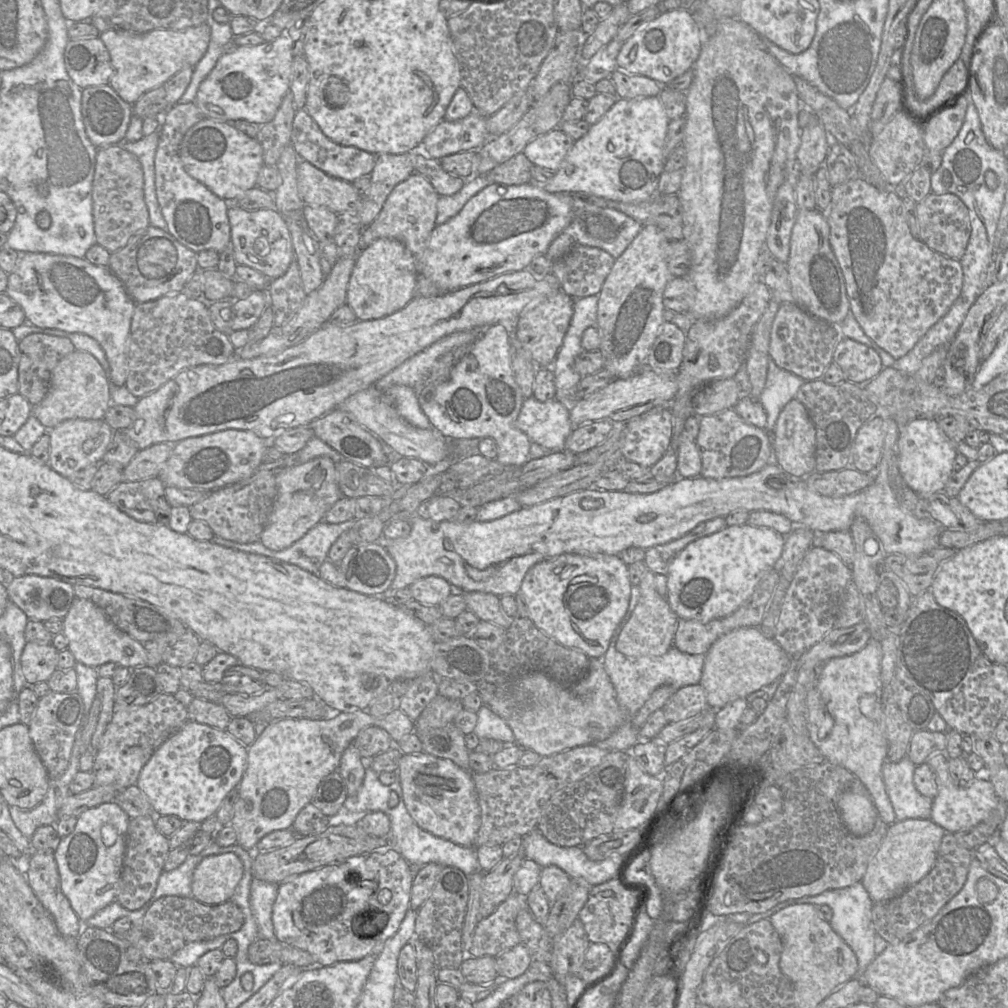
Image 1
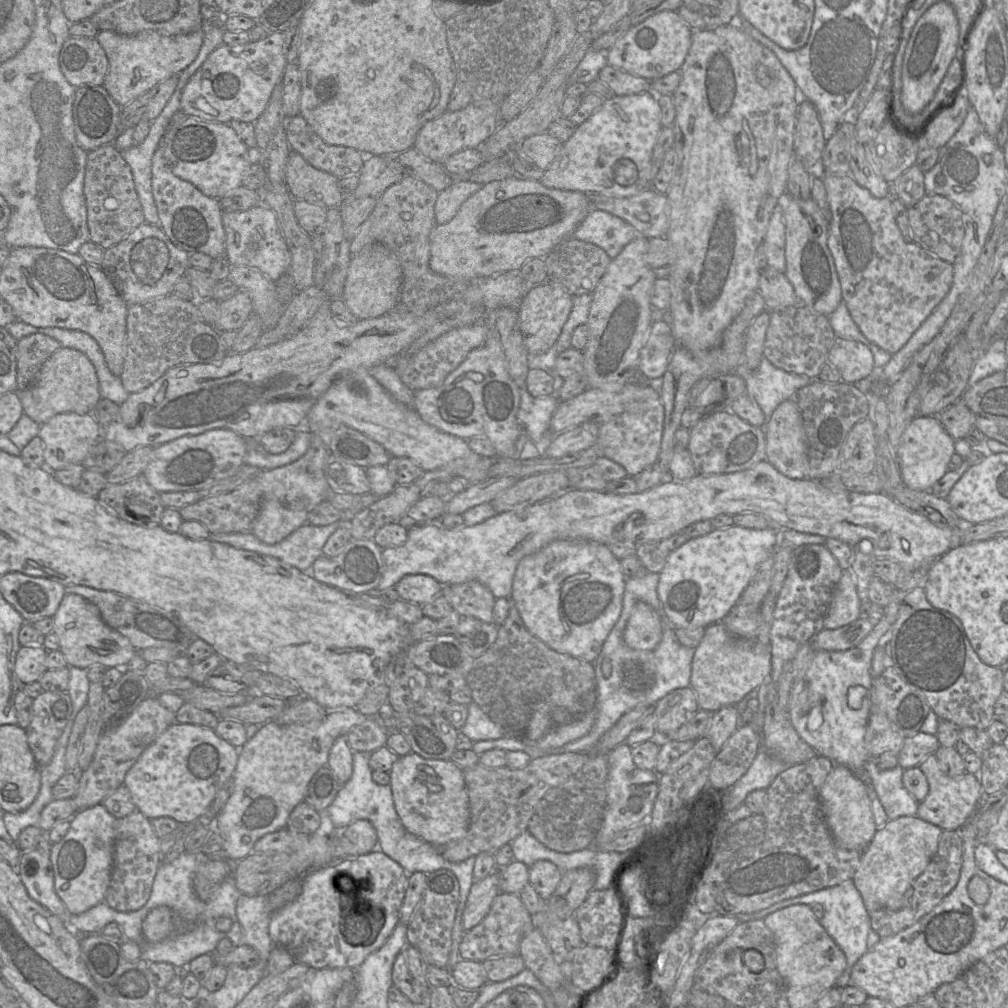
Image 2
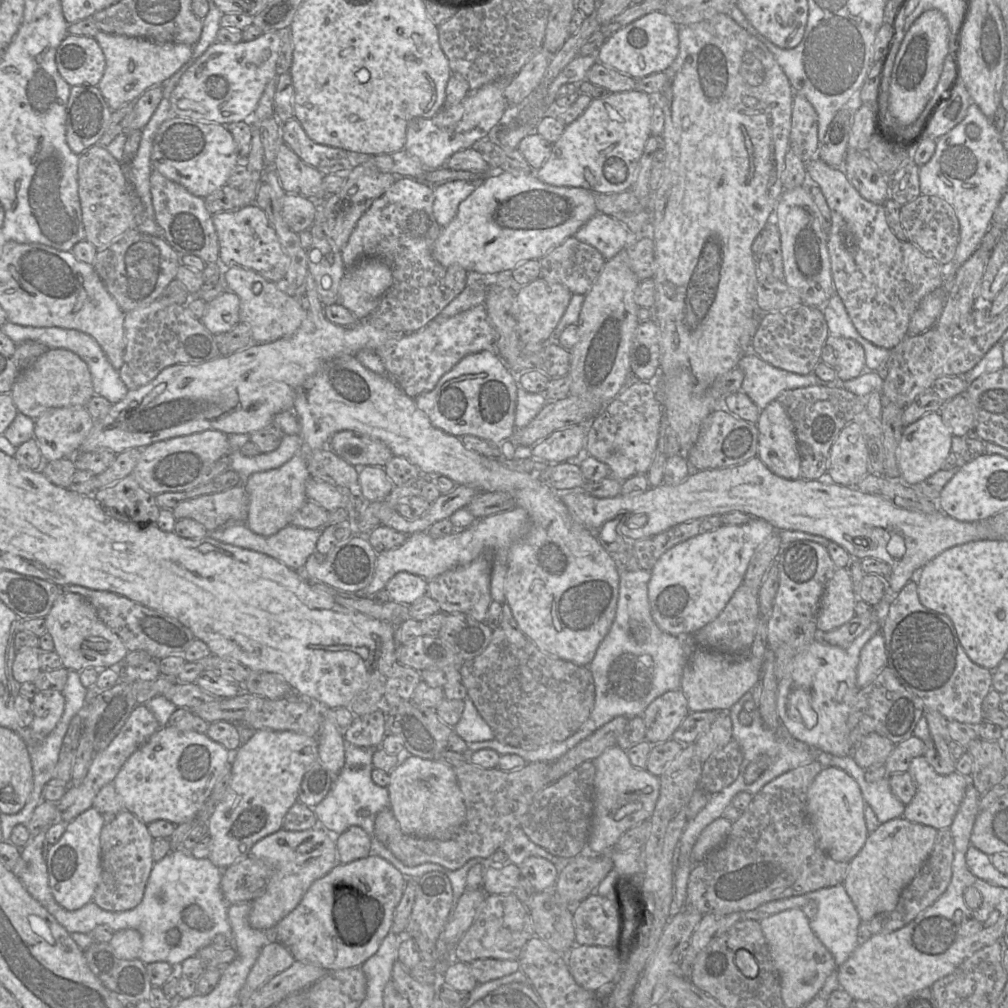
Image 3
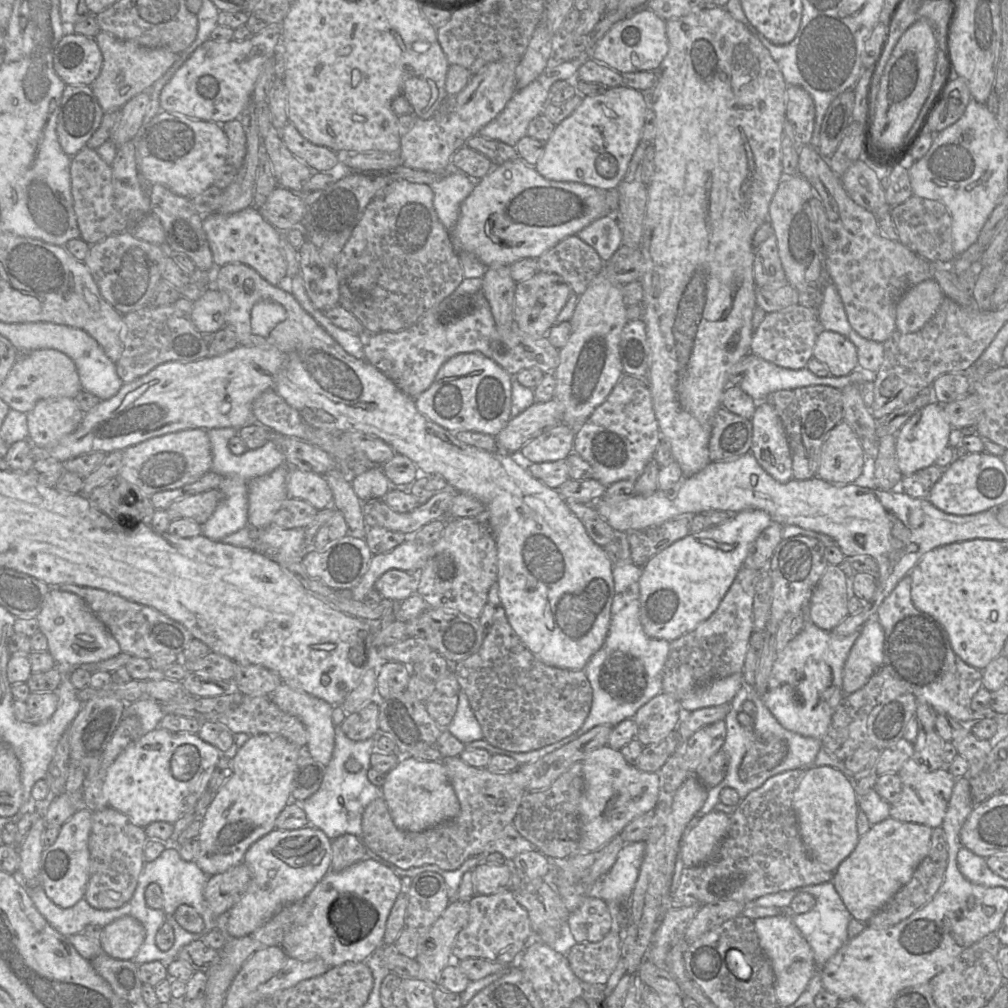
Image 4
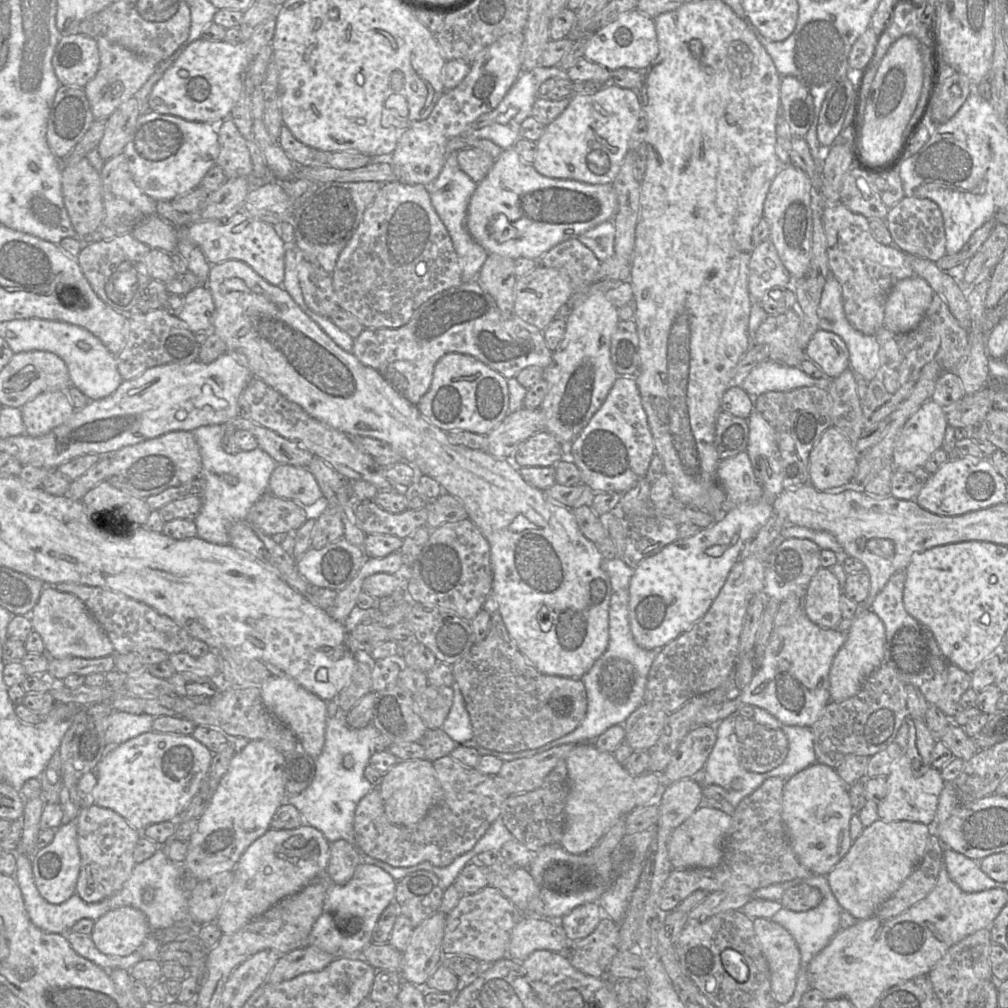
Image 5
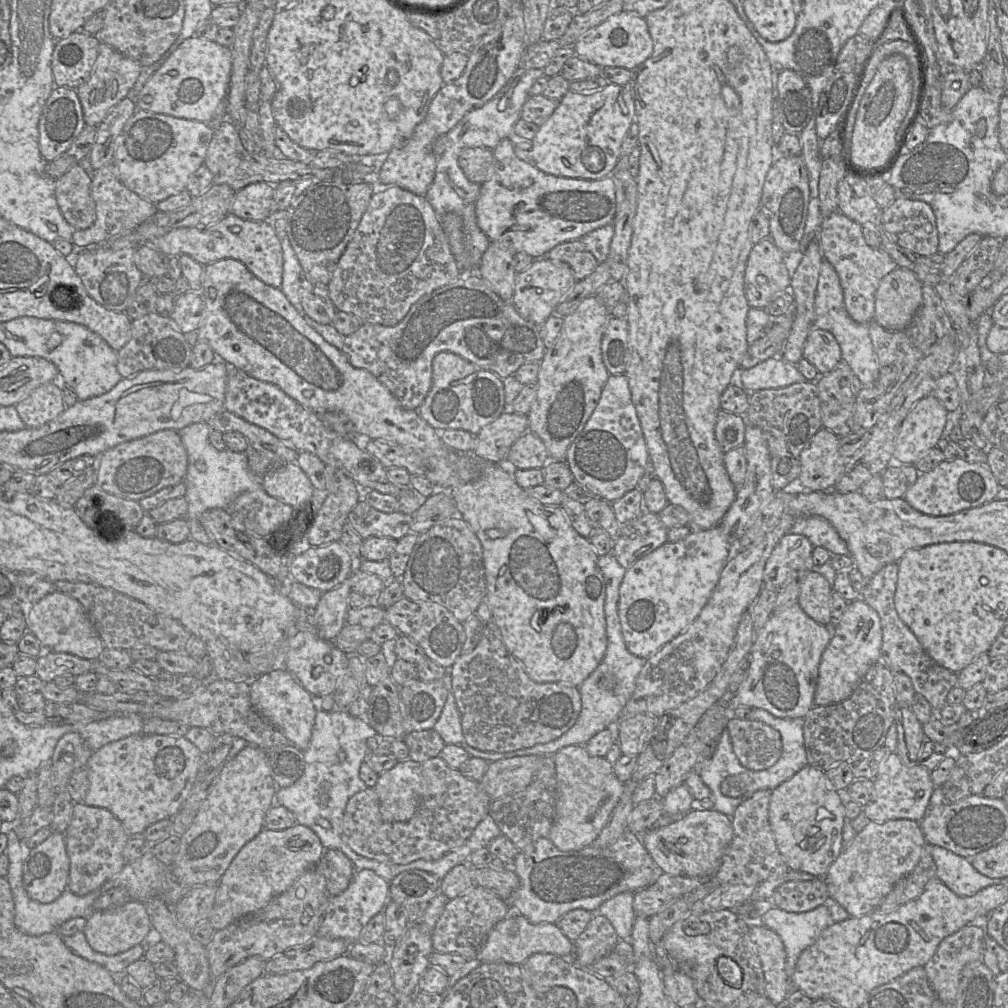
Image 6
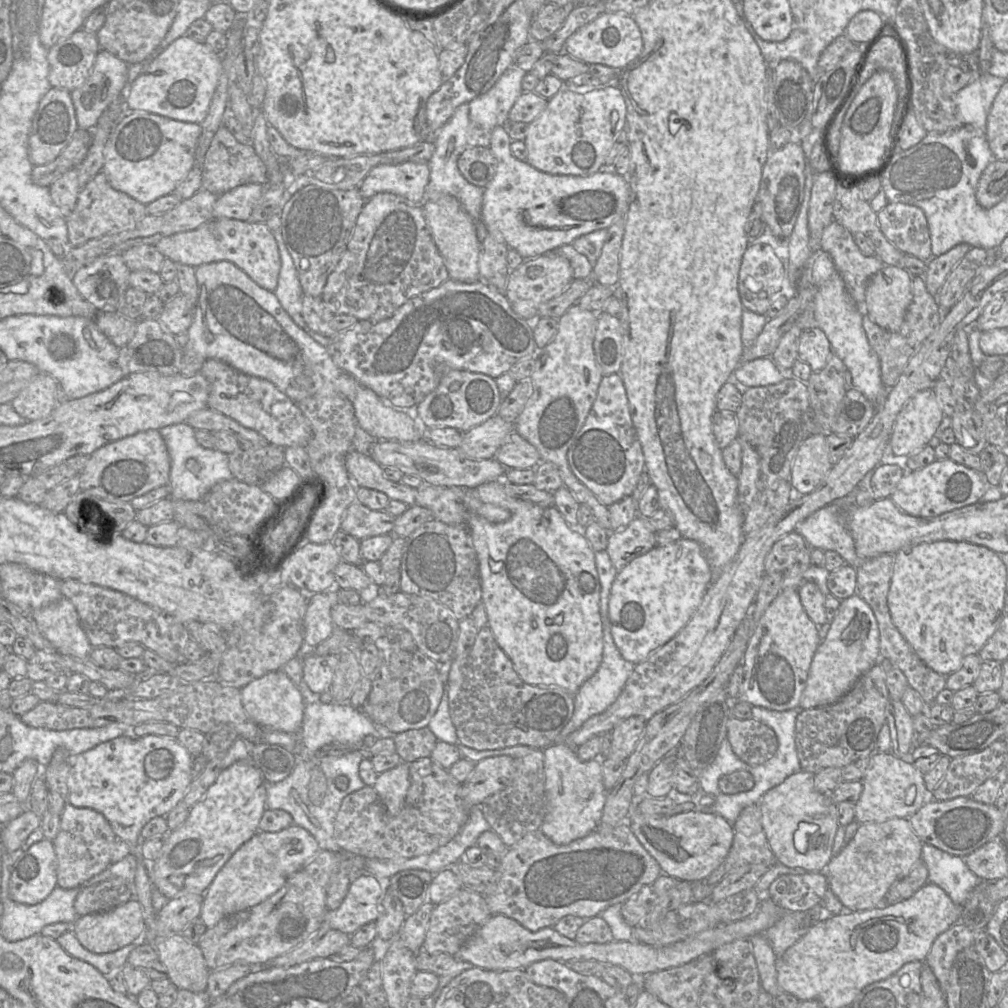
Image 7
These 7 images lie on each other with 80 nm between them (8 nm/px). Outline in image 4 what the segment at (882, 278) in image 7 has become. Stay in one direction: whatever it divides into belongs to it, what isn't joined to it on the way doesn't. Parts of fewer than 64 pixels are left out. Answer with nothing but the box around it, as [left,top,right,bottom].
[896,280,944,334]

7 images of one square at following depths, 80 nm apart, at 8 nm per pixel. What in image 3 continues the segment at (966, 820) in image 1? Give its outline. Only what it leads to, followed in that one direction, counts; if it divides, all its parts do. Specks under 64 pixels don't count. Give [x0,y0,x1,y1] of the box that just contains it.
[902,755,972,830]

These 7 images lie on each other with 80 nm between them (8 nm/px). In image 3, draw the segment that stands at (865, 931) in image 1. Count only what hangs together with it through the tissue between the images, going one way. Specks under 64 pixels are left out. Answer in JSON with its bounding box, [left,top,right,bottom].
[756,884,861,966]

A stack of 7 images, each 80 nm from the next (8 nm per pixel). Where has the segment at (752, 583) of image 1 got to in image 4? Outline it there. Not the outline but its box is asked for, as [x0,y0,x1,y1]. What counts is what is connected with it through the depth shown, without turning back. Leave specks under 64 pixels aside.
[640,510,771,641]

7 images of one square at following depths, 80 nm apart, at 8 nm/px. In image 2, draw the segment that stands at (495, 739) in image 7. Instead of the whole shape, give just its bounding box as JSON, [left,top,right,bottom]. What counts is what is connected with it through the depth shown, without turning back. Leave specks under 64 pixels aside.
[465,597,597,741]

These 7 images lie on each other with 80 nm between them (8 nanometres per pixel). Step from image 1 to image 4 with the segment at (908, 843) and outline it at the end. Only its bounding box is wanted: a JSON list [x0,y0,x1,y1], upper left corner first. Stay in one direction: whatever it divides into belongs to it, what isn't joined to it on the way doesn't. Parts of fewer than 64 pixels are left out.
[831,819,931,923]

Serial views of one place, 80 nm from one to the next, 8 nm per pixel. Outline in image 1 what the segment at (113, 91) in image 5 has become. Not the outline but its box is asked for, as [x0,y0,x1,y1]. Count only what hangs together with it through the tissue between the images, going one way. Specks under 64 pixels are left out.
[99,23,211,103]

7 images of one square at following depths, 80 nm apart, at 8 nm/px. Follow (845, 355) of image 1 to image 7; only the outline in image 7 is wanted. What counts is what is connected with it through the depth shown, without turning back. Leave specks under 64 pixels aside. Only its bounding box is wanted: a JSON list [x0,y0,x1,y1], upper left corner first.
[798,328,832,371]

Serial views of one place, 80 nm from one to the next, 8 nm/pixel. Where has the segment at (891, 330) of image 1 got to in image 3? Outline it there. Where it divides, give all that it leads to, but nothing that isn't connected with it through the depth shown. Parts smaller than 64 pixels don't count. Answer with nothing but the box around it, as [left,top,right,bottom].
[805,157,944,350]

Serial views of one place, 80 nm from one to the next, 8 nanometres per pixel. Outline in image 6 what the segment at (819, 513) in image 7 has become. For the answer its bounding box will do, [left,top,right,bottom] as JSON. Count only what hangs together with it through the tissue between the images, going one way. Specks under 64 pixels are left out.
[788,516,851,556]

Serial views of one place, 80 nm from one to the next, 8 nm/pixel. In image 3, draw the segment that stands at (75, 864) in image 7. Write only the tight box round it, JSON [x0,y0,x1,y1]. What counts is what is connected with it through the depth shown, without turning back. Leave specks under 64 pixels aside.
[92,810,155,911]

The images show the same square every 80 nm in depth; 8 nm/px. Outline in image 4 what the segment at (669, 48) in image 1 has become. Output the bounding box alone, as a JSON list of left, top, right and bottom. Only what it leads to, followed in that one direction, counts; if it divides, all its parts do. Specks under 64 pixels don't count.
[589,8,669,73]

